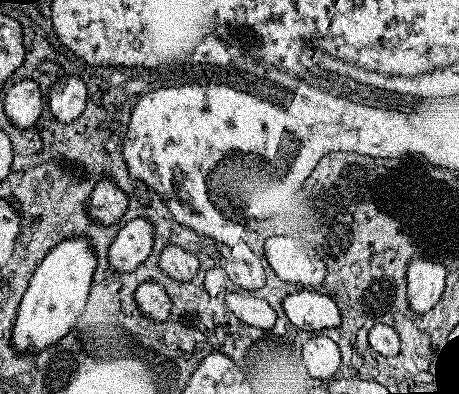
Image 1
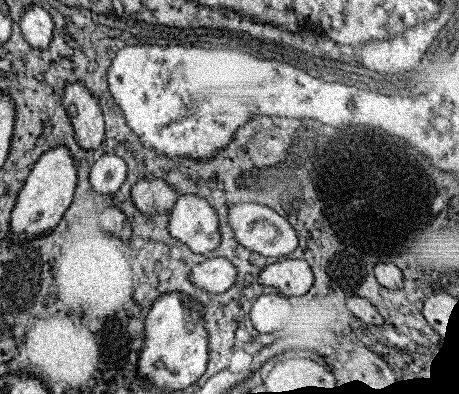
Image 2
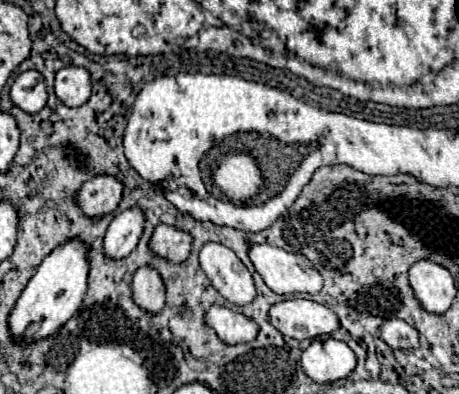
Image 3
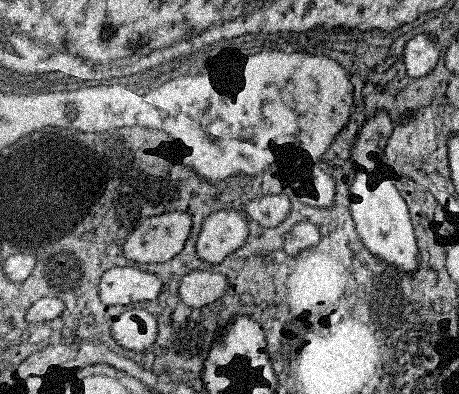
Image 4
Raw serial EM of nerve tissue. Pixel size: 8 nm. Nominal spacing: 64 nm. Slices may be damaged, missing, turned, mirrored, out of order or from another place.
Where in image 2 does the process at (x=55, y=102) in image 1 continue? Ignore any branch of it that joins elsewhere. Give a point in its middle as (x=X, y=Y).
(x=37, y=25)

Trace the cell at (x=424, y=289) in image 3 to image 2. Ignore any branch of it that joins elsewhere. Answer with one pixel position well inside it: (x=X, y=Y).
(x=389, y=276)

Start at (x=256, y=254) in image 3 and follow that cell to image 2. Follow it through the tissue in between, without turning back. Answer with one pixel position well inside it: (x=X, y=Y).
(x=262, y=231)

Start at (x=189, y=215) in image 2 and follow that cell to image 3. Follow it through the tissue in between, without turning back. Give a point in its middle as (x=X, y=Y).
(x=222, y=265)

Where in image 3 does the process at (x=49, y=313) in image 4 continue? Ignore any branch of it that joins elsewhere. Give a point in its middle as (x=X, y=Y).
(x=400, y=335)

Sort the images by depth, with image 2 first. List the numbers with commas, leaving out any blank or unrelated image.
2, 4, 1, 3

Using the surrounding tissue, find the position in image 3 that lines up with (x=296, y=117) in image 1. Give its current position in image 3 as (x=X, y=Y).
(x=284, y=131)

